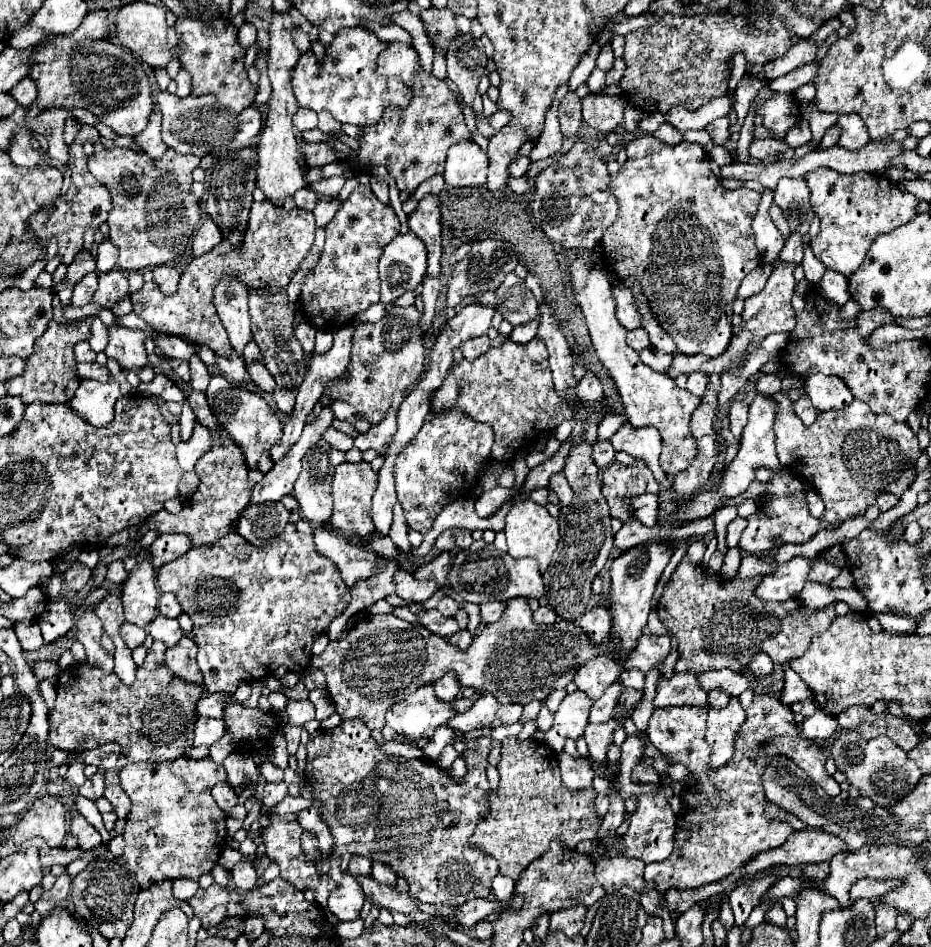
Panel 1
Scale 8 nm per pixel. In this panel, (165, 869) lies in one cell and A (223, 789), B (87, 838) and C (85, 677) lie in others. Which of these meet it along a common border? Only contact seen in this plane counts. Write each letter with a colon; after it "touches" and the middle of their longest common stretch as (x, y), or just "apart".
A: touches (214, 798)
B: apart
C: touches (166, 761)

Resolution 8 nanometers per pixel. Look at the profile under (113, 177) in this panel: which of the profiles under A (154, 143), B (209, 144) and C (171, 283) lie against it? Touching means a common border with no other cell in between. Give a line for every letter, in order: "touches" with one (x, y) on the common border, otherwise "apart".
A: touches (149, 155)
B: touches (184, 153)
C: touches (159, 264)

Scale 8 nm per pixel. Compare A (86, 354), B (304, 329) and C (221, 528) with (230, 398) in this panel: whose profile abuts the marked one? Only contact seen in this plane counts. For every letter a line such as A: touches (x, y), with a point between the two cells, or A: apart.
A: apart
B: apart
C: touches (240, 447)

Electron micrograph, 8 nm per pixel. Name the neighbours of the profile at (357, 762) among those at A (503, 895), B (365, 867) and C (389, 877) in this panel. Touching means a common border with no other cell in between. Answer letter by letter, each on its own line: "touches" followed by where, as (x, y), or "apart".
A: touches (492, 887)
B: touches (364, 856)
C: touches (388, 865)

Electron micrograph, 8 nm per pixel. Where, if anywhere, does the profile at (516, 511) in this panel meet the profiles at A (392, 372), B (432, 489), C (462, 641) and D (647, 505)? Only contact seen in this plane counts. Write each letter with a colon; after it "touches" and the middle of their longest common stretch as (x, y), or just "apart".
A: apart
B: apart
C: apart
D: apart

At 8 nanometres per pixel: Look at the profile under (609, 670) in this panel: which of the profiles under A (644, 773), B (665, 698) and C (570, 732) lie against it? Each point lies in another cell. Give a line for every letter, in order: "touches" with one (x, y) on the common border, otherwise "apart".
A: apart
B: apart
C: touches (586, 694)

